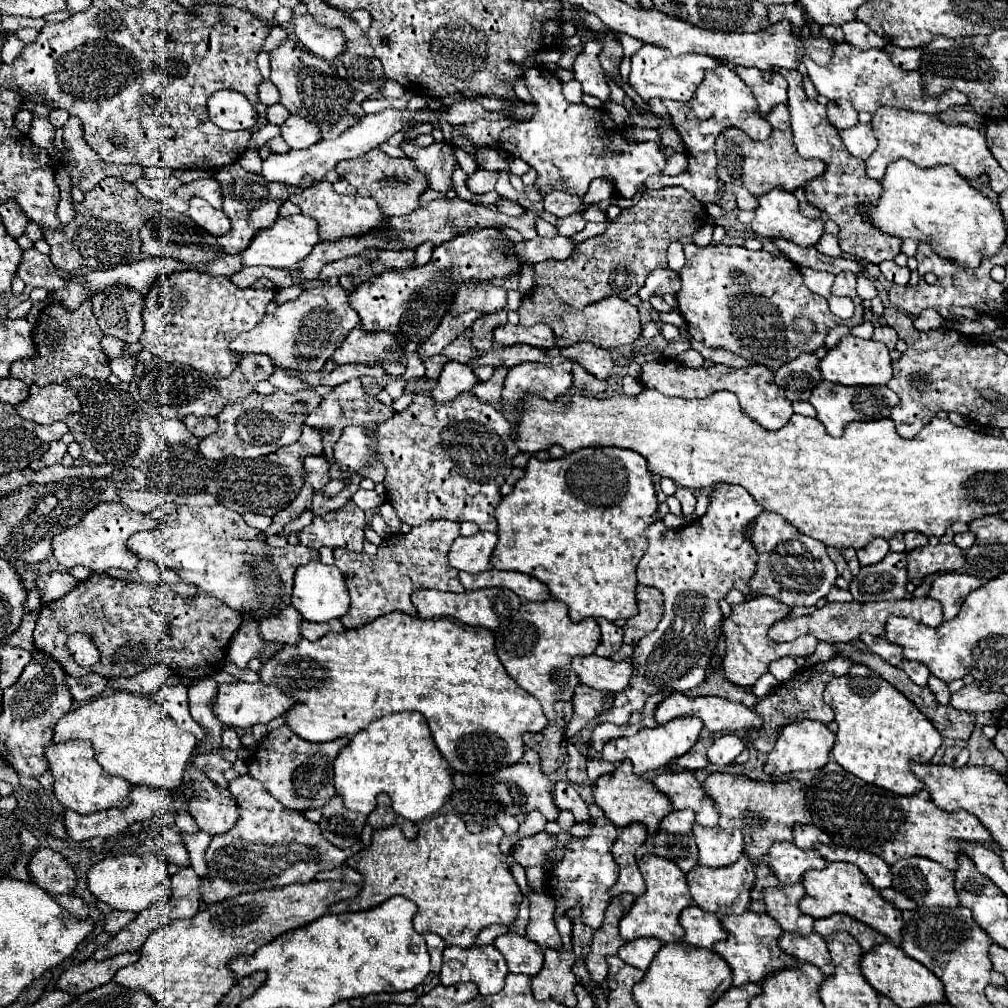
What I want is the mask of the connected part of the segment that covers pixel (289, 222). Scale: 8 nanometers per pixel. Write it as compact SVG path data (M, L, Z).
M291 215L287 219L277 217L277 221L271 227L255 233L249 247L241 251L241 259L243 259L243 265L267 265L267 267L277 267L277 269L289 269L297 261L305 259L311 253L315 243L319 243L315 219L307 215Z

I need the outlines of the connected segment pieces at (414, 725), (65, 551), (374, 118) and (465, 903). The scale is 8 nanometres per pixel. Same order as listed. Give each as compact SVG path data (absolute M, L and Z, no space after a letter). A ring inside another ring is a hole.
M401 711L371 721L339 751L335 765L335 791L349 811L369 815L375 797L387 793L395 813L417 823L433 815L453 791L451 769L437 751L427 721L419 713Z
M101 503L99 507L91 509L83 521L79 521L75 527L69 527L65 531L61 531L59 535L53 537L51 545L53 545L53 555L57 559L59 565L71 569L77 565L83 565L91 571L107 571L111 567L121 567L121 569L135 569L137 565L137 557L127 551L125 543L127 539L143 529L153 529L155 527L155 519L151 519L149 515L137 513L127 509L123 503Z
M385 109L385 111L379 111L379 113L373 113L373 115L365 115L357 125L353 125L351 129L343 131L343 135L339 135L337 139L333 141L319 141L315 143L311 149L291 149L289 153L271 153L265 161L263 161L263 171L261 175L267 179L267 181L277 181L277 183L287 183L287 185L301 185L303 177L309 175L315 183L325 179L325 173L329 169L335 169L335 165L341 161L341 159L353 159L353 157L359 157L375 147L379 147L381 143L385 143L393 133L397 133L403 125L411 125L409 121L415 119L415 123L431 123L431 119L427 115L423 115L421 111L417 113L409 113L409 111L395 111L395 109Z
M435 815L419 827L417 839L409 841L403 837L401 829L387 827L375 829L371 837L371 845L363 851L351 855L343 865L355 867L363 875L363 887L355 899L339 901L329 907L329 913L345 913L345 911L365 911L377 907L393 895L403 895L417 903L417 915L413 917L413 929L417 933L437 933L447 945L457 947L473 947L481 929L489 925L509 925L515 921L521 905L521 891L509 871L507 857L499 851L499 841L503 839L503 829L493 825L479 833L471 833L465 827L465 821L457 815Z

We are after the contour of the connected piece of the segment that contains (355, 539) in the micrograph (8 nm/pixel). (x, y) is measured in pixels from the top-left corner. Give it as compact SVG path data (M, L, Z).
M351 501L337 511L319 515L299 531L299 541L305 547L345 547L351 551L363 551L363 529L365 515Z

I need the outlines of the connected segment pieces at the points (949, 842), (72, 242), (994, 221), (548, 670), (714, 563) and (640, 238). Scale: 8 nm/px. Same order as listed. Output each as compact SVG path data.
M829 761L815 773L811 785L805 789L805 801L813 817L813 825L827 831L835 845L879 855L889 865L897 863L905 855L923 855L947 869L955 869L955 859L959 855L955 841L991 843L991 835L987 835L987 829L981 827L975 815L967 811L941 811L933 805L925 789L911 797L901 797L869 785L847 773L835 761Z
M107 177L97 183L91 191L87 191L81 203L73 201L75 219L61 229L41 227L45 241L51 245L51 261L59 269L67 273L77 271L105 271L123 263L141 261L145 255L141 253L141 227L155 213L167 209L167 205L159 201L149 201L131 187L131 183L119 177Z
M899 159L887 167L881 185L883 193L879 201L869 207L865 205L863 215L873 227L887 235L927 241L939 255L953 259L963 267L977 267L983 257L995 255L1005 241L1007 225L999 205L973 189L953 167L939 165L923 169L907 159Z
M557 599L523 601L517 617L493 631L497 657L501 659L513 681L541 701L543 713L549 721L555 719L553 703L571 701L573 689L579 685L575 671L571 671L571 657L591 655L599 645L601 633L595 619L573 623L567 615L567 605Z
M715 485L711 493L711 503L707 513L701 519L691 521L689 525L681 529L667 529L663 521L655 521L647 529L647 551L639 561L637 567L637 581L643 585L657 587L663 593L663 617L653 633L643 637L635 653L631 657L633 663L633 675L629 685L623 689L623 693L615 695L613 709L601 715L601 721L609 721L615 725L623 725L629 721L629 717L635 711L643 711L647 697L663 693L663 691L689 691L693 687L699 687L705 681L705 669L715 655L715 645L721 633L721 609L719 601L725 599L729 589L745 589L747 591L747 581L755 573L757 565L757 551L753 549L751 541L743 537L743 531L747 523L751 523L763 509L751 499L751 495L739 487L739 485Z
M683 187L645 189L635 205L623 209L615 221L609 221L603 235L583 241L575 255L563 261L533 265L535 287L551 287L555 295L573 309L583 309L603 297L631 297L645 285L653 269L667 267L669 243L695 235L705 225L705 217L705 207Z

